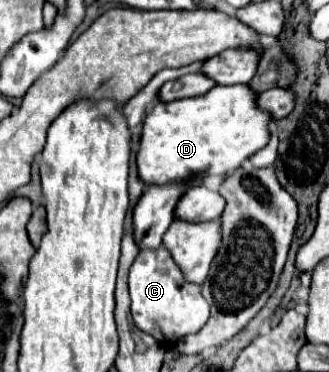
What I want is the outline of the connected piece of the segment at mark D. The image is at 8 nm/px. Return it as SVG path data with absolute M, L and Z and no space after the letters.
M231 84L231 86L215 86L207 94L191 98L191 100L173 100L173 102L157 102L145 116L141 142L137 150L137 168L139 176L145 184L167 184L173 180L183 180L189 176L227 176L235 172L249 156L267 146L271 138L269 124L273 120L271 112L261 110L257 104L259 92L249 88L249 84Z

